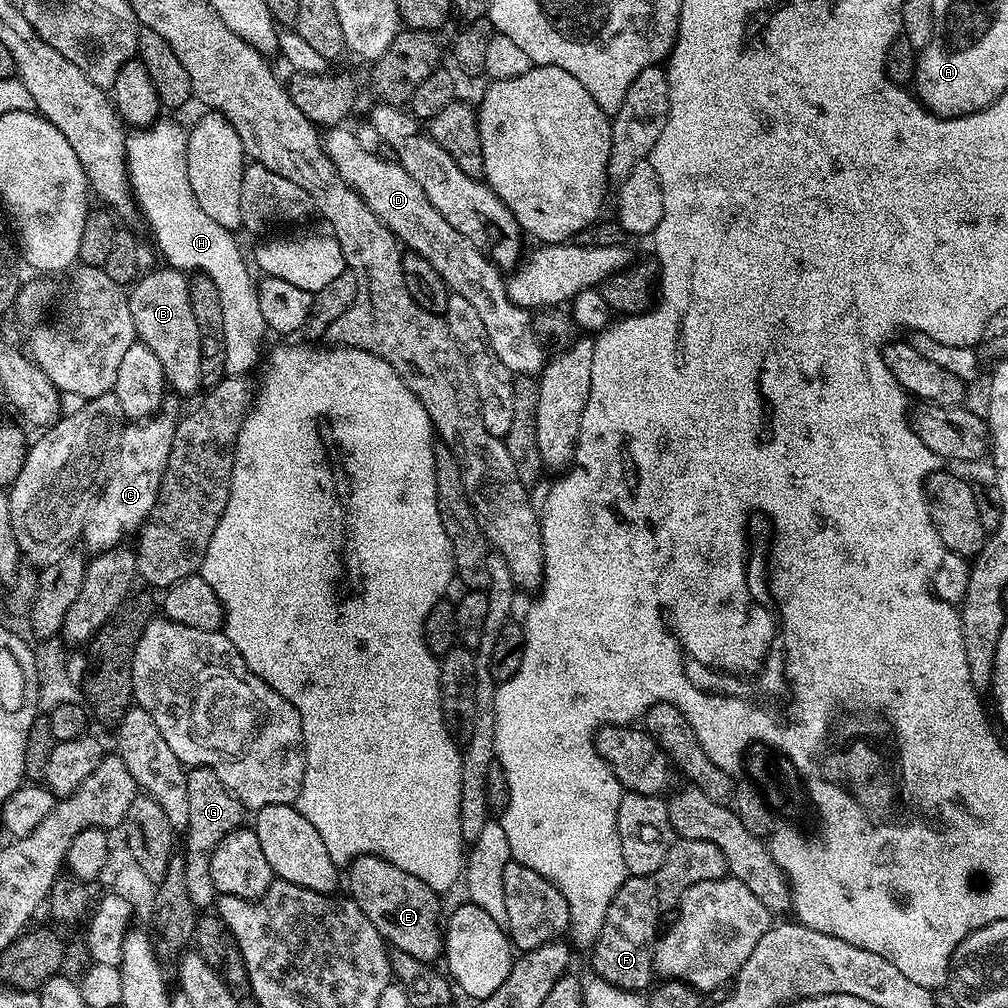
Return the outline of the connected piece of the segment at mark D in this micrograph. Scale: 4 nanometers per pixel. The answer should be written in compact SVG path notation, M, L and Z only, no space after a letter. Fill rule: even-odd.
M344 126L329 128L322 136L324 153L330 158L330 162L336 167L340 177L364 199L366 206L370 206L372 213L394 233L396 239L407 251L422 254L422 258L426 258L426 262L430 262L430 266L434 266L434 270L442 274L449 289L462 294L462 298L466 298L474 306L474 310L478 310L478 315L482 318L482 326L486 326L488 347L502 362L502 366L506 366L516 376L535 377L543 372L546 353L544 347L534 338L532 316L529 309L519 308L508 297L508 286L501 269L497 268L491 260L487 260L466 238L462 238L462 234L458 234L458 230L454 230L454 226L450 226L450 222L446 222L446 218L438 214L438 210L434 210L430 198L426 198L426 190L422 190L422 186L418 186L418 182L414 182L414 178L406 174L406 170L399 162L395 164L382 162L382 158L378 158L375 151L368 149L367 152L360 145L359 138L354 133L347 132L346 129L347 127Z

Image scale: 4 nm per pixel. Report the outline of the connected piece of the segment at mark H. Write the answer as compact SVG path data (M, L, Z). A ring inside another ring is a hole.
M161 118L161 119L157 120L156 123L150 125L149 128L145 128L143 130L133 131L131 133L131 135L129 135L127 137L127 142L128 142L128 178L129 178L129 180L132 181L132 194L133 194L135 203L138 205L138 208L139 208L139 204L140 204L140 212L142 215L144 215L144 220L146 223L148 223L149 230L152 231L152 240L154 243L156 243L157 250L160 251L162 255L164 255L163 263L165 265L167 265L167 267L169 267L169 268L178 268L178 269L180 269L181 272L183 272L185 274L199 274L199 275L205 276L206 278L210 278L210 282L214 282L214 286L218 286L218 298L222 302L222 338L224 339L224 345L226 346L226 362L224 363L224 374L225 374L225 376L247 377L249 375L248 371L250 371L251 368L254 367L255 364L259 362L259 360L261 363L262 352L261 352L261 356L260 356L260 347L262 347L264 344L264 336L266 337L266 329L264 326L264 319L262 318L262 310L258 306L258 294L256 293L257 281L255 279L252 280L253 269L250 267L250 264L249 264L250 269L248 269L248 264L246 261L244 261L243 254L240 253L240 244L238 241L235 240L234 237L232 237L232 236L235 236L233 229L223 228L222 226L218 226L218 222L214 222L214 218L209 218L209 216L207 216L207 214L206 214L206 210L202 210L202 206L198 206L198 198L194 198L194 190L192 190L190 188L190 178L188 177L188 163L186 162L186 154L188 153L188 133L189 133L189 129L187 127L183 128L183 126L180 125L178 121L167 120L167 118Z

